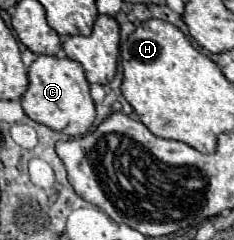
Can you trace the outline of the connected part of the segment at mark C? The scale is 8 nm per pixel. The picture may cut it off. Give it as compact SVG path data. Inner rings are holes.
M39 56L29 68L29 88L21 96L21 106L31 120L69 136L81 136L89 132L95 122L95 106L89 96L89 84L83 68L79 62L69 58Z

